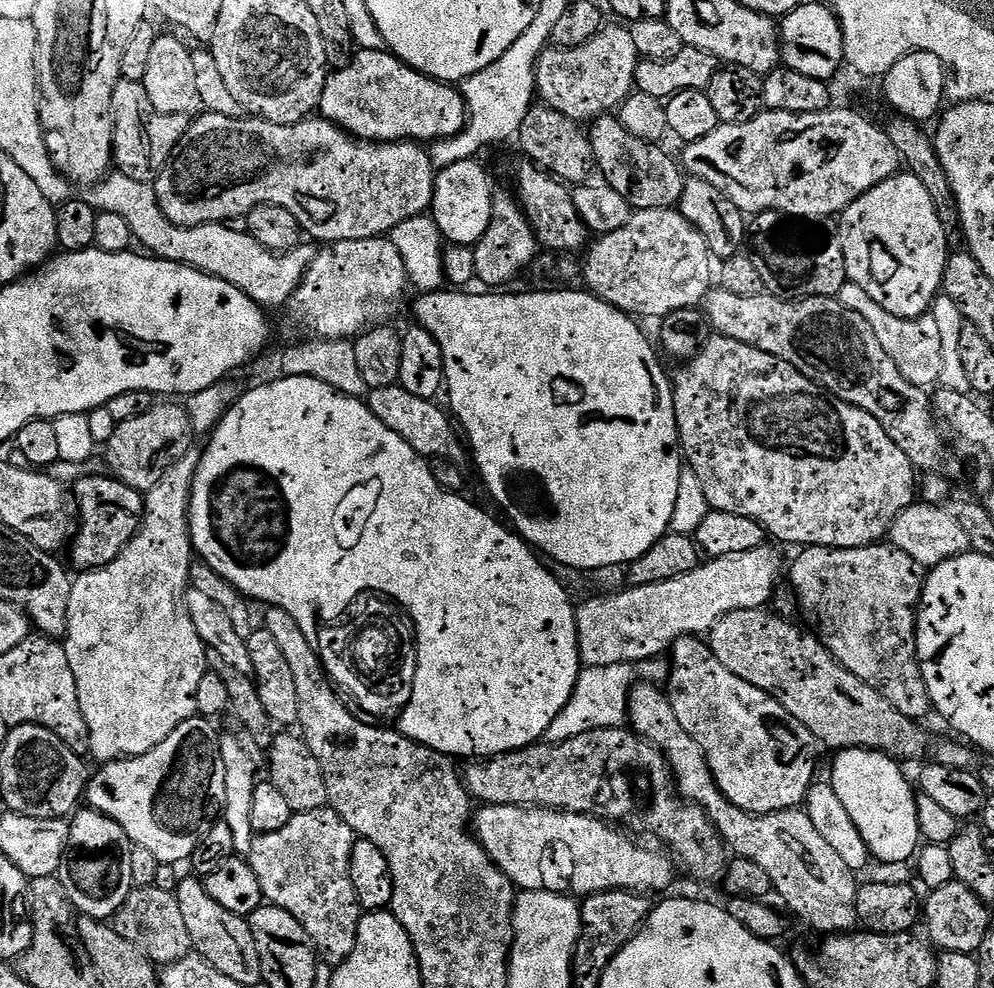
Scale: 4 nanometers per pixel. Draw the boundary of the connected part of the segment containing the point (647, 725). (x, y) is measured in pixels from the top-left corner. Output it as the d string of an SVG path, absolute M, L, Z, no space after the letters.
M640 682L628 695L628 719L631 731L650 741L668 759L676 788L685 800L696 804L709 820L716 823L716 829L725 845L739 859L758 862L770 877L773 889L784 899L784 904L800 920L805 920L816 932L843 934L857 927L856 890L857 873L842 862L842 858L818 834L814 822L810 822L807 811L791 808L755 816L752 812L734 806L721 794L712 777L704 751L682 730L674 706L670 706L663 687L652 682Z

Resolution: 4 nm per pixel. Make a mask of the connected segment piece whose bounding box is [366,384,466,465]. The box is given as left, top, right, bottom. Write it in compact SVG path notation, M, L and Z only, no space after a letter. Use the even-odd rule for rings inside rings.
M391 384L390 386L371 389L366 397L366 403L369 410L379 420L386 422L386 426L390 430L394 430L394 434L398 434L398 438L410 442L412 449L420 456L427 458L429 461L449 460L458 465L465 463L466 448L458 435L457 425L453 423L445 409L444 413L439 408L439 403L436 400L418 398L415 394L402 390L399 384ZM456 432L458 437L456 437Z

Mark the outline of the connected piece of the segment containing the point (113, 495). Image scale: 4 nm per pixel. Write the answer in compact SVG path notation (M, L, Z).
M111 474L82 477L74 484L74 490L75 503L80 503L80 529L75 529L70 540L71 567L76 567L77 573L93 572L114 562L130 538L138 534L144 520L144 496Z

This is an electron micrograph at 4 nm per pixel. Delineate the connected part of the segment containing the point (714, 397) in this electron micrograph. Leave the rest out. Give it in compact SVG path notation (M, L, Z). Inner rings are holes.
M713 334L706 342L704 347L694 359L681 363L680 368L671 377L672 381L672 397L674 398L674 410L676 411L676 425L678 426L678 434L680 435L680 448L682 449L683 459L686 461L687 467L694 473L698 474L698 478L702 481L702 490L706 493L706 502L709 509L713 512L725 512L726 514L742 514L742 518L754 518L754 522L758 522L764 528L765 533L769 537L772 536L776 540L781 540L784 544L800 544L796 546L811 546L814 548L865 548L871 544L881 543L891 533L894 522L898 518L898 514L902 514L902 510L909 508L918 496L918 472L913 468L910 458L906 458L906 454L902 454L902 450L898 450L898 446L890 438L890 434L886 434L884 427L878 422L878 418L874 418L866 410L862 410L853 404L847 404L841 400L835 399L822 391L821 385L815 380L806 378L806 374L802 374L790 362L786 362L783 358L774 358L774 354L766 354L766 350L758 350L754 346L750 346L746 342L738 342L738 338L730 338Z

